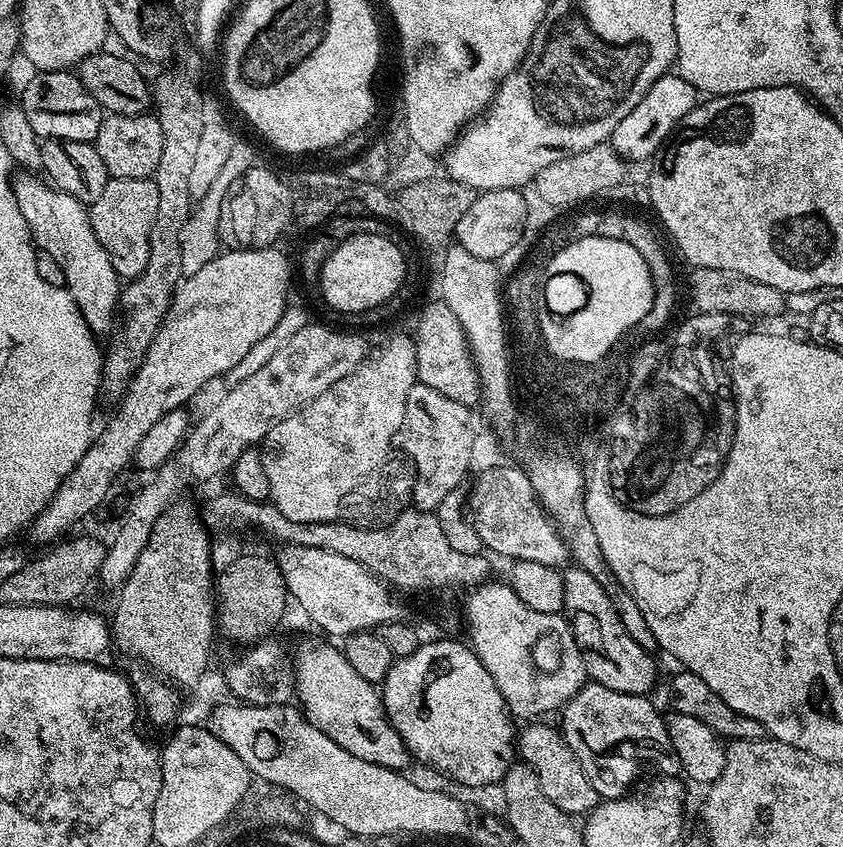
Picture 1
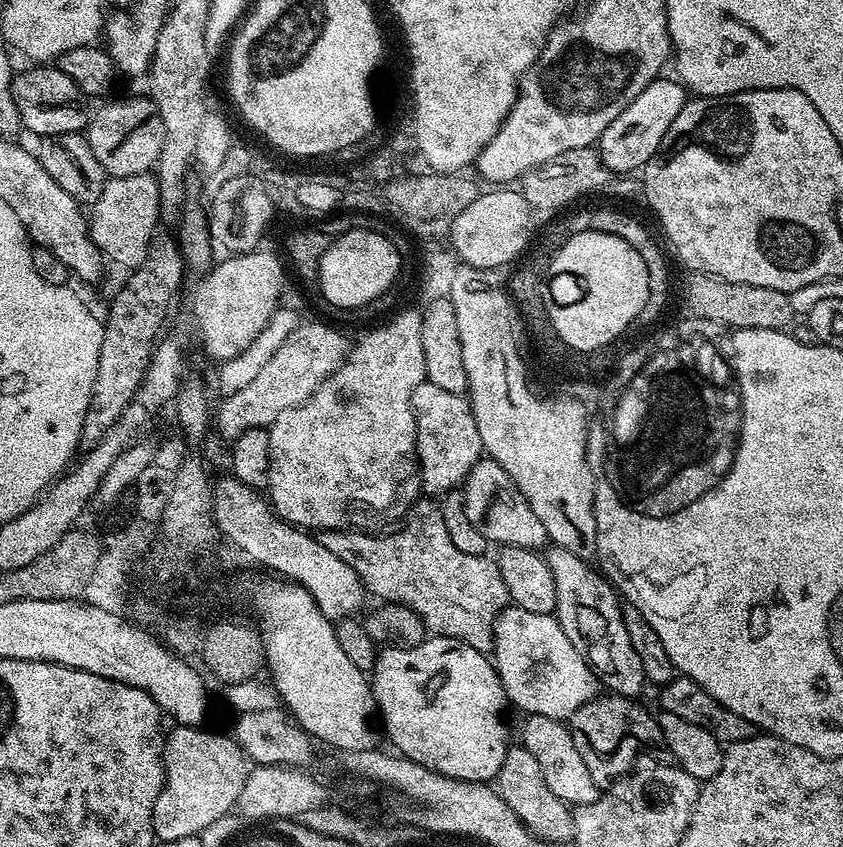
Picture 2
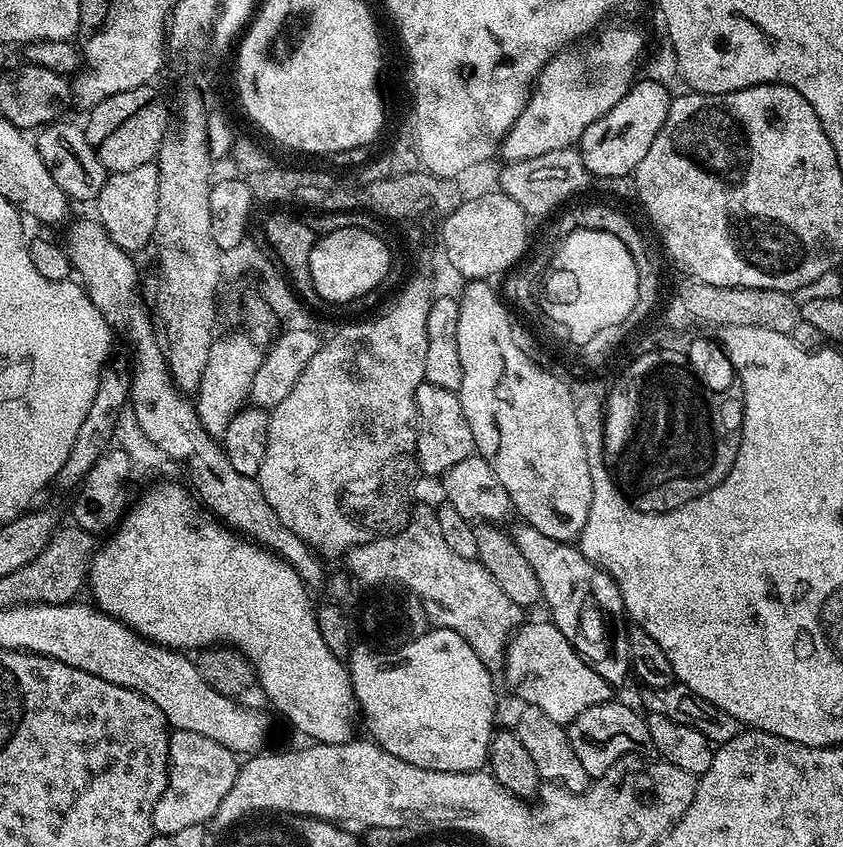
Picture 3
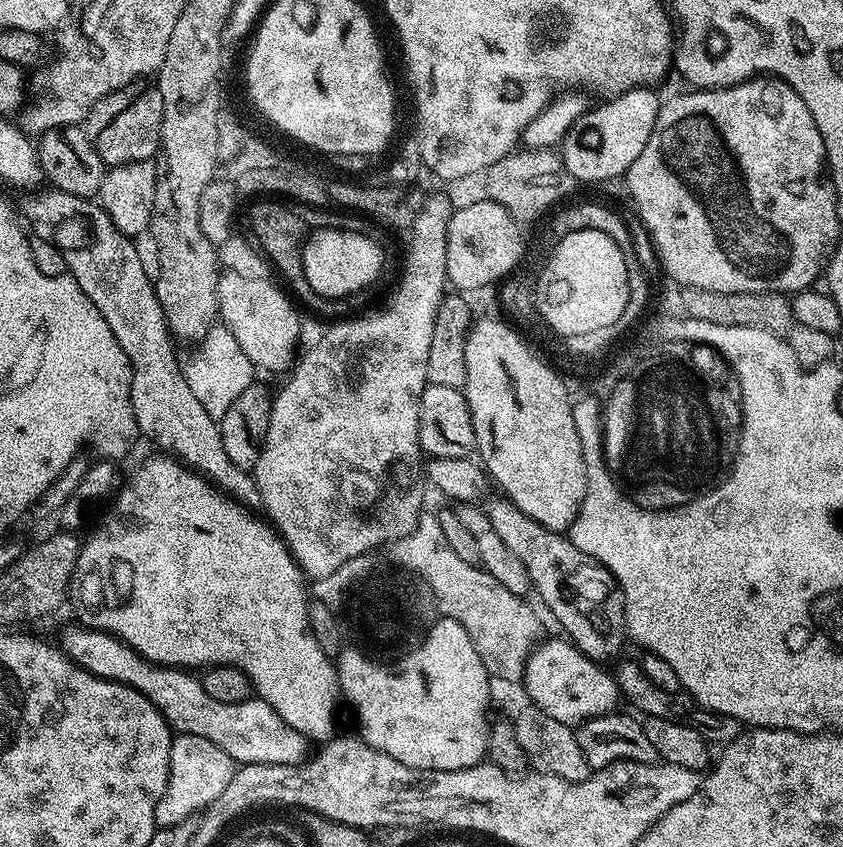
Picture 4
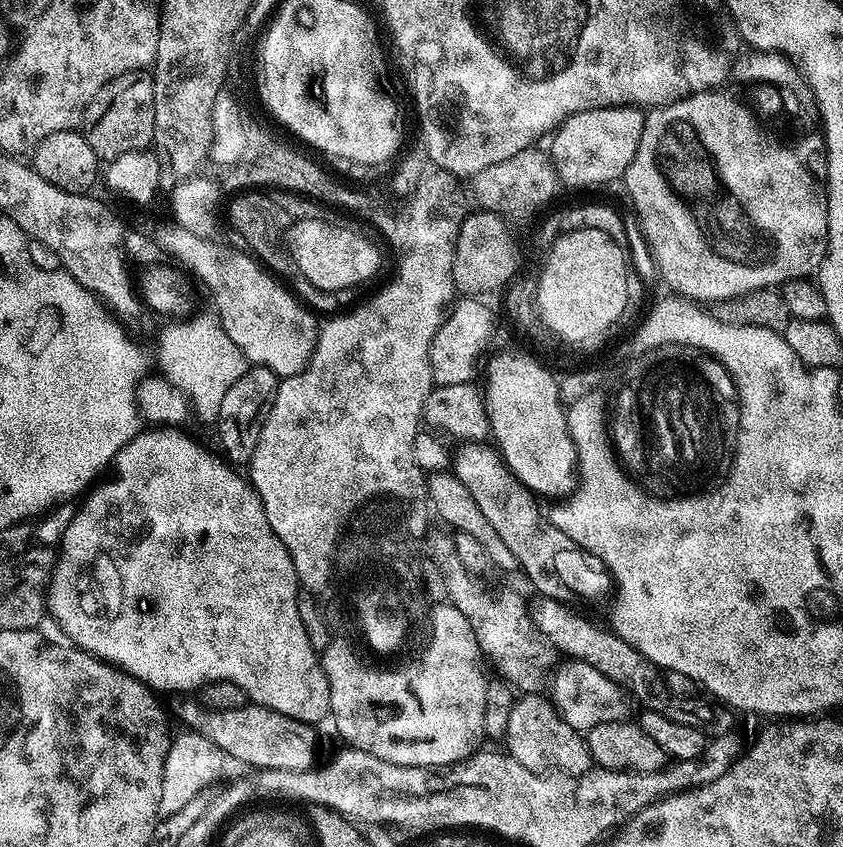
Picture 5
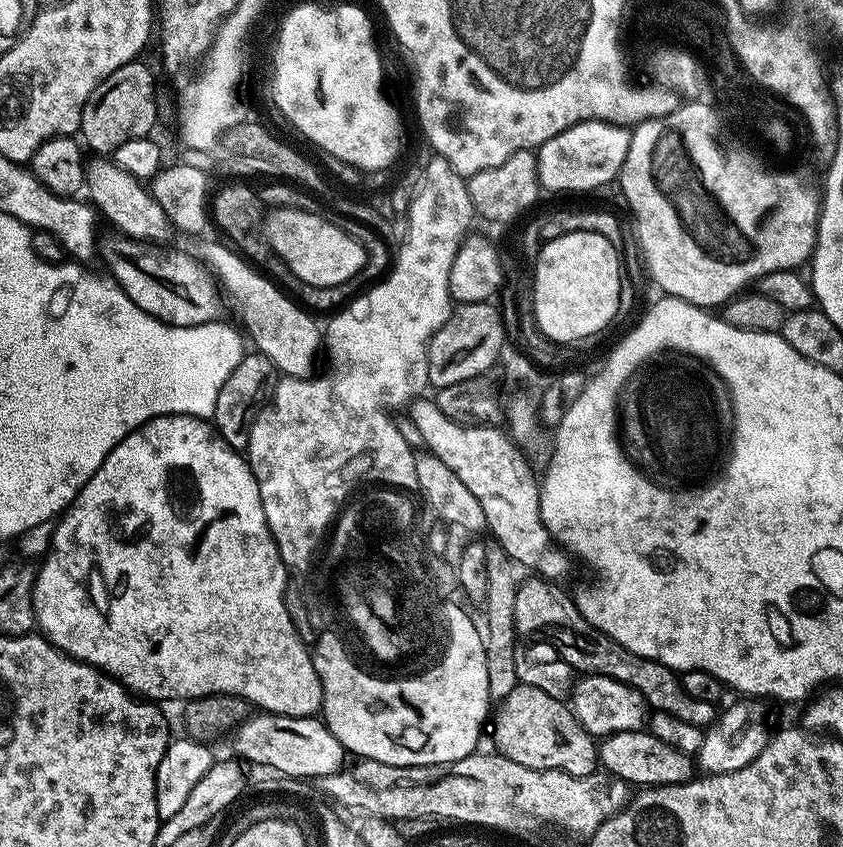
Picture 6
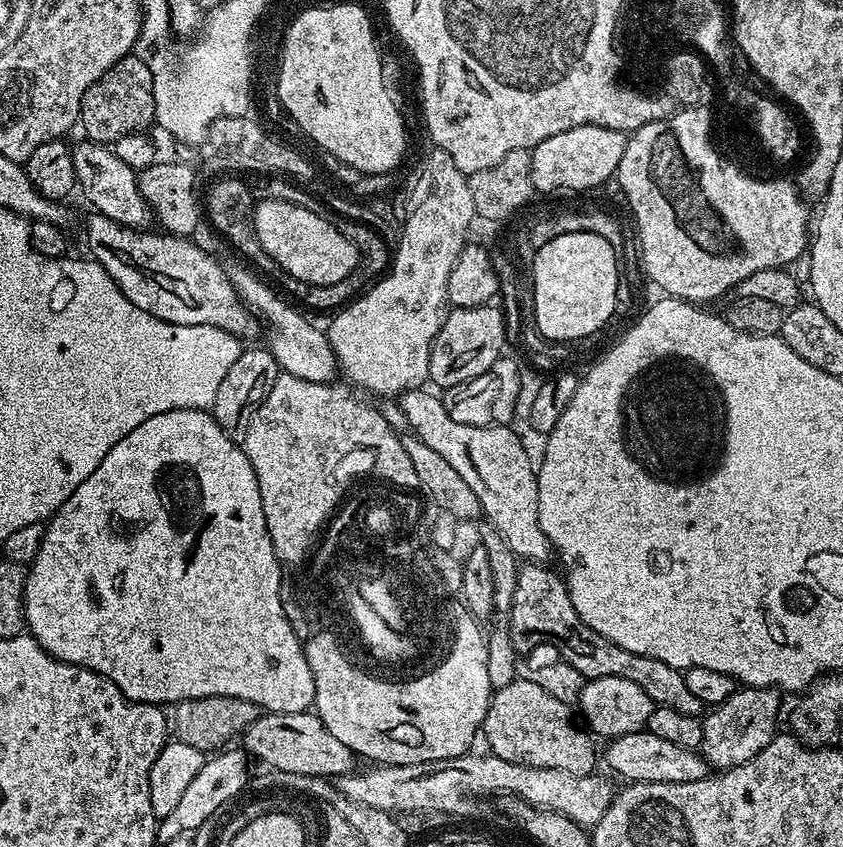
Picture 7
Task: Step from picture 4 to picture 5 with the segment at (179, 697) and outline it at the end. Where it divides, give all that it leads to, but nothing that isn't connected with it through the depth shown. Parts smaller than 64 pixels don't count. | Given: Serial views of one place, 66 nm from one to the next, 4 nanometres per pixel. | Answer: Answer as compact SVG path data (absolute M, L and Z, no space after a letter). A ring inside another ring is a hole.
M184 698L176 708L176 716L185 729L202 734L223 750L225 757L241 760L252 770L294 770L301 772L313 767L316 760L316 731L301 720L291 720L286 714L264 708L260 704L243 704L238 710L209 712L199 699Z

